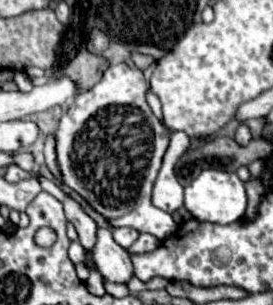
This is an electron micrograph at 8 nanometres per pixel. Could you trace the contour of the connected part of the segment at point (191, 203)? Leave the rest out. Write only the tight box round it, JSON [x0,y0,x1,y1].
[184,169,246,225]

